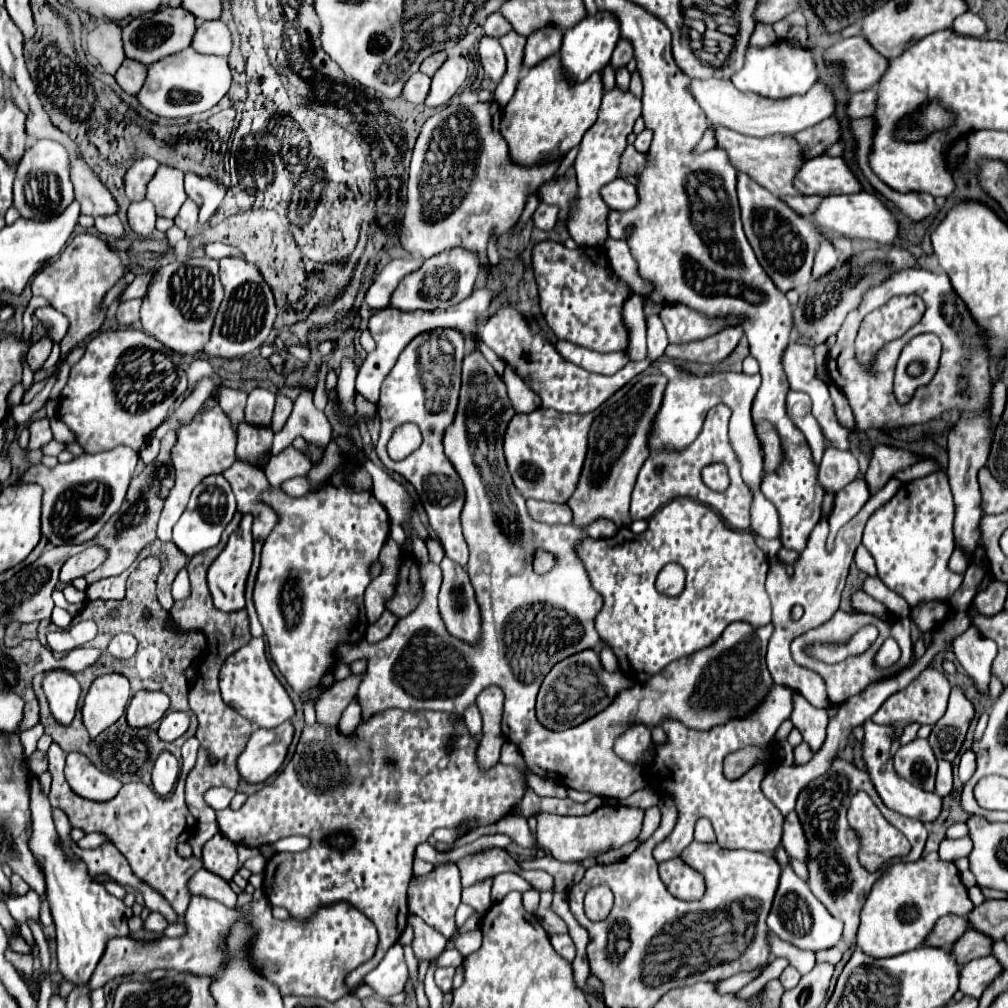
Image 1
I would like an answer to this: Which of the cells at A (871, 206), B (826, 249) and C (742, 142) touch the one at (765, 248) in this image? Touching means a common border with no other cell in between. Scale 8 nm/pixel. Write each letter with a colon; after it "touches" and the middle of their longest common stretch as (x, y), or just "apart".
A: touches (816, 222)
B: touches (814, 258)
C: touches (759, 183)

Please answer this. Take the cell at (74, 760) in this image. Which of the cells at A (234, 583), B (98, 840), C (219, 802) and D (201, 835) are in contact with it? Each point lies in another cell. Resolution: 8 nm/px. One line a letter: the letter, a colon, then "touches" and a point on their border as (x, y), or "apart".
A: apart
B: apart
C: apart
D: apart

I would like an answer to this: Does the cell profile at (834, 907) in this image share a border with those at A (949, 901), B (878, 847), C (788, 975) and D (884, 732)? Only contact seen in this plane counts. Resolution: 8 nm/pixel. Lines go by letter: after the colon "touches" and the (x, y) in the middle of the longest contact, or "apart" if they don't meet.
A: touches (862, 908)
B: touches (884, 818)
C: apart
D: touches (887, 806)

